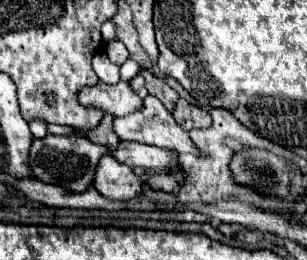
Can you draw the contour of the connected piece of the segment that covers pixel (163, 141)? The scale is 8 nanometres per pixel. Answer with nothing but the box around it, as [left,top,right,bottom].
[113,95,197,153]

